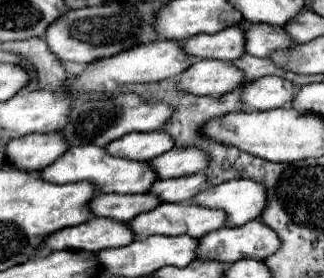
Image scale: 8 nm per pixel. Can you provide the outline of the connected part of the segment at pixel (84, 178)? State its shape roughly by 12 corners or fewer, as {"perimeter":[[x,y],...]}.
{"perimeter":[[93,144],[69,148],[39,172],[53,184],[91,182],[99,192],[147,192],[147,162]]}

